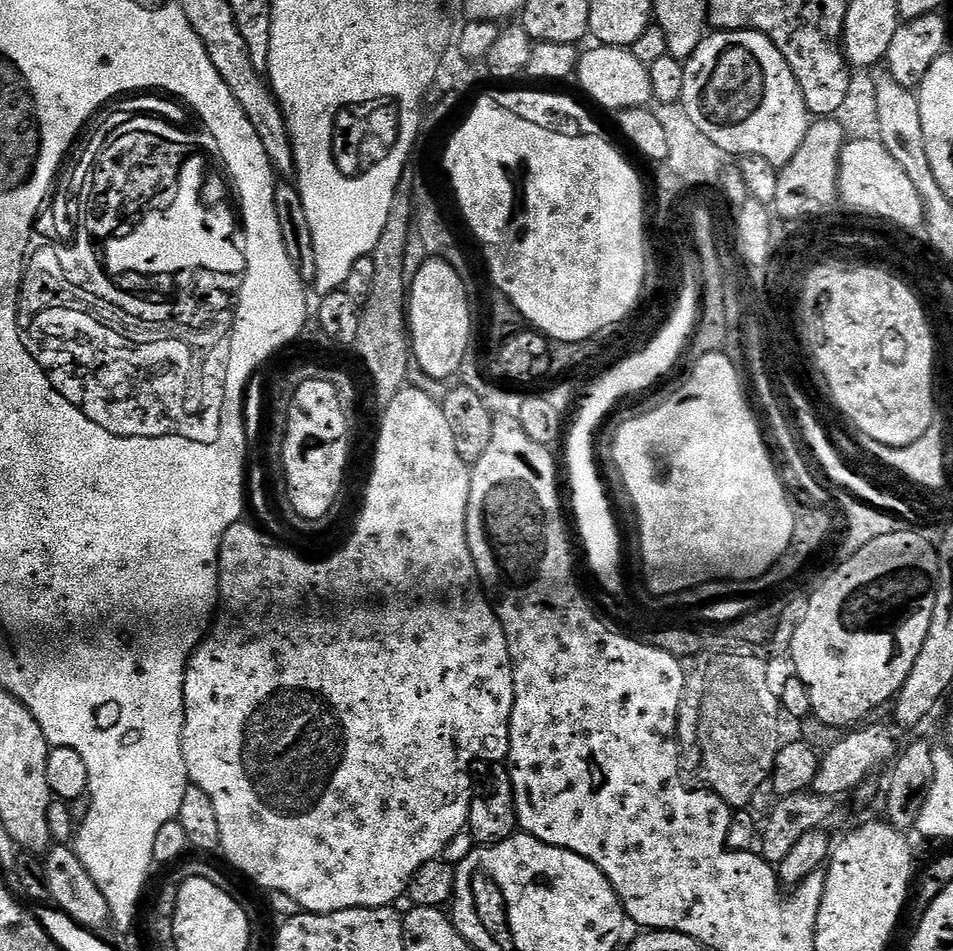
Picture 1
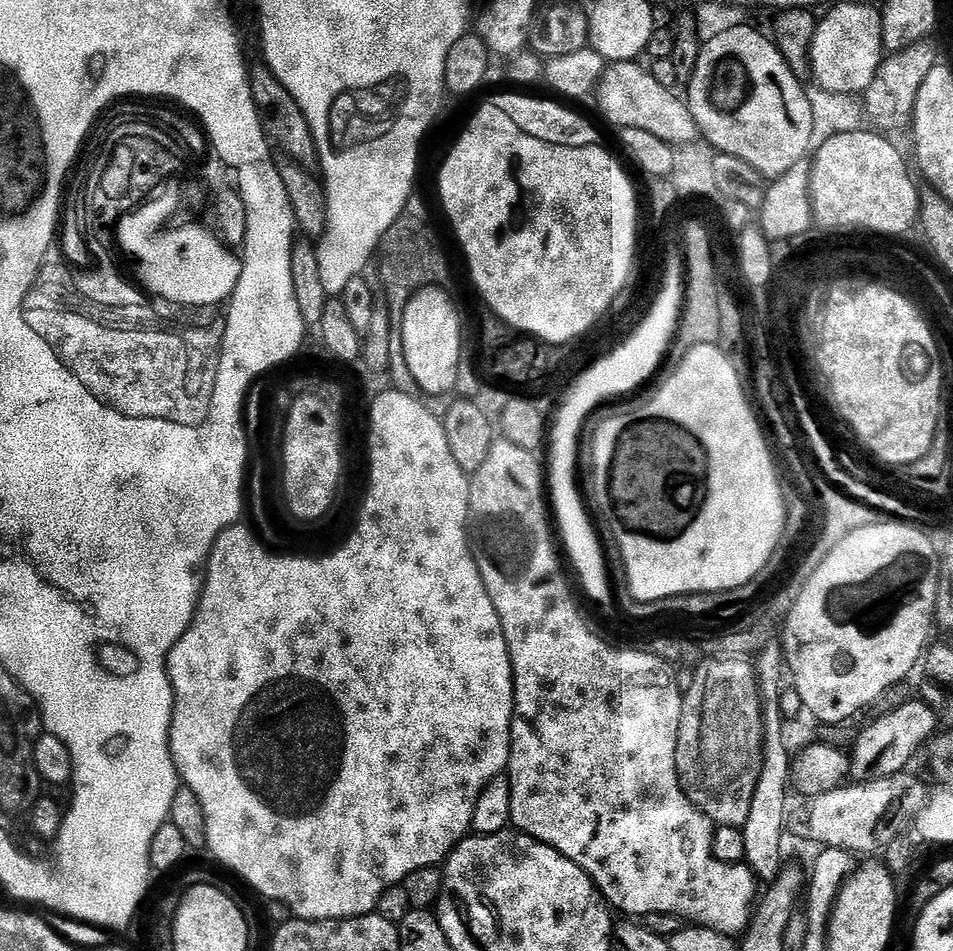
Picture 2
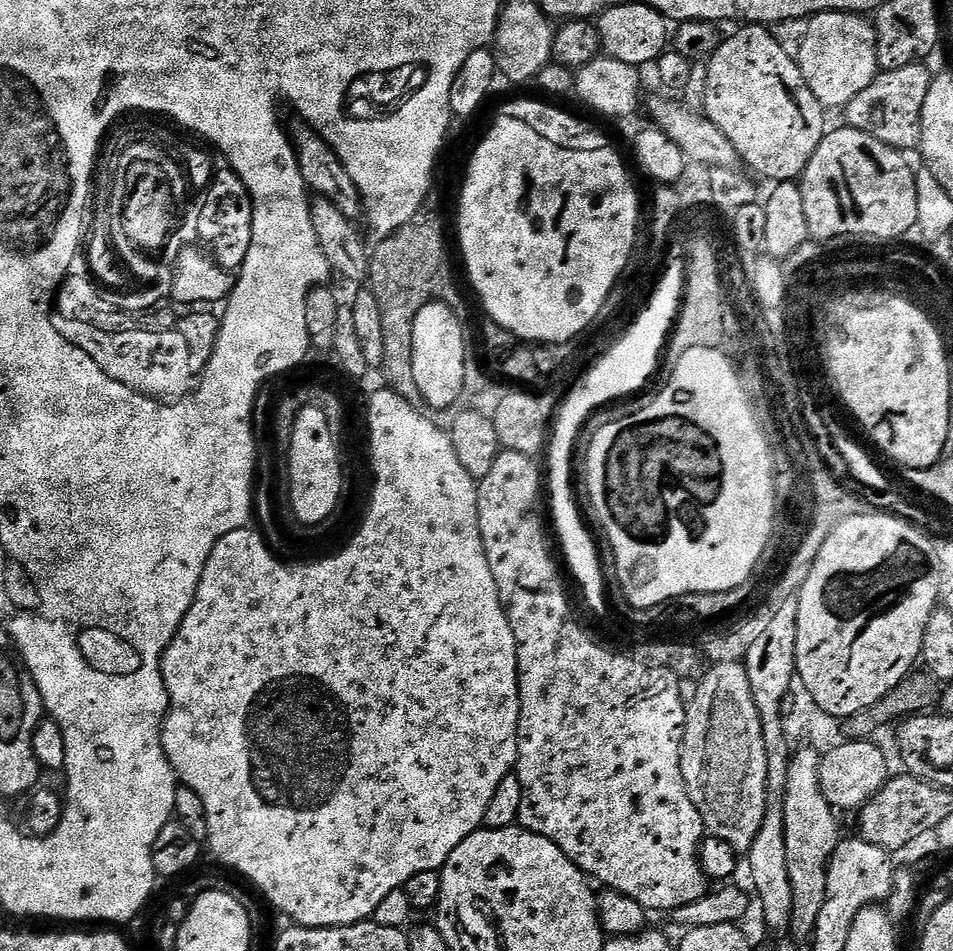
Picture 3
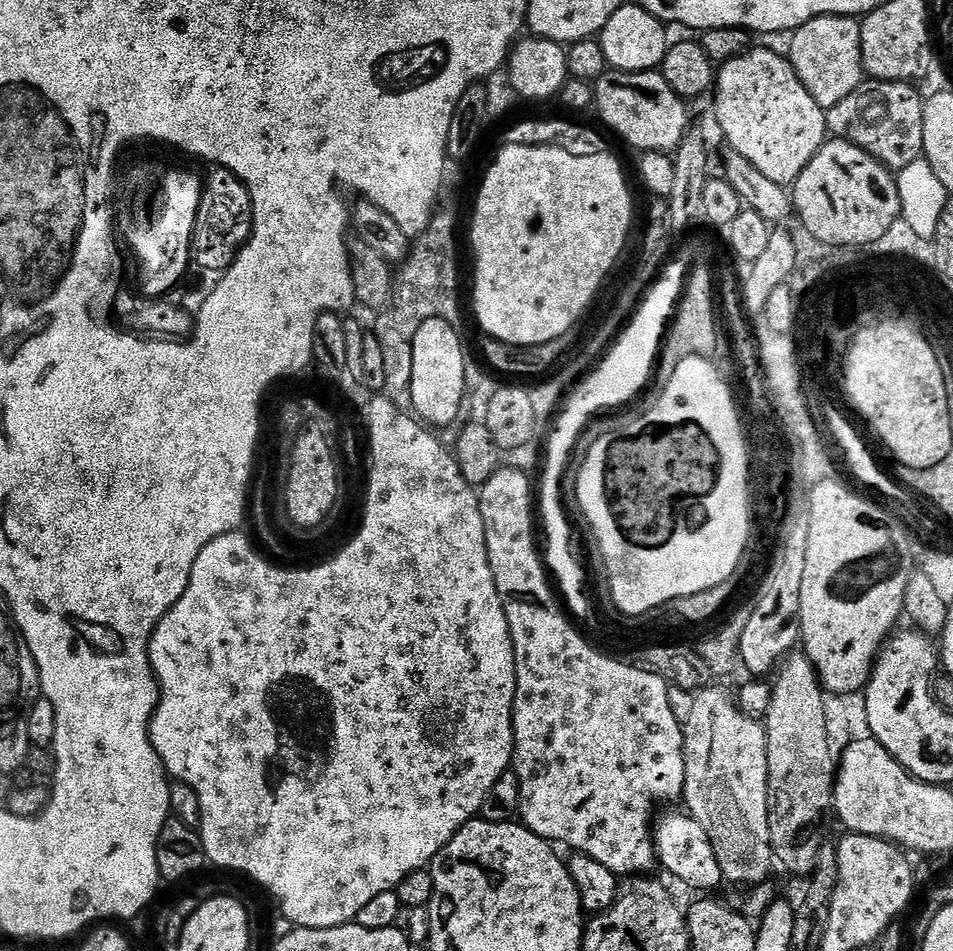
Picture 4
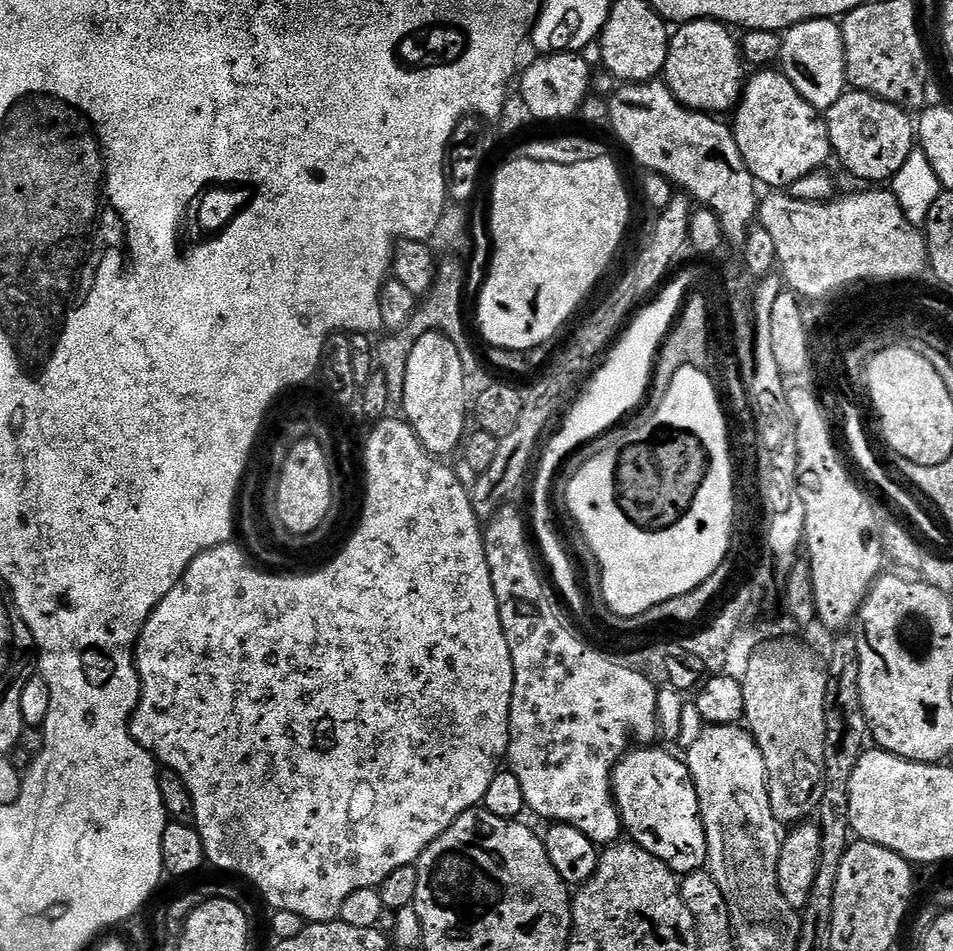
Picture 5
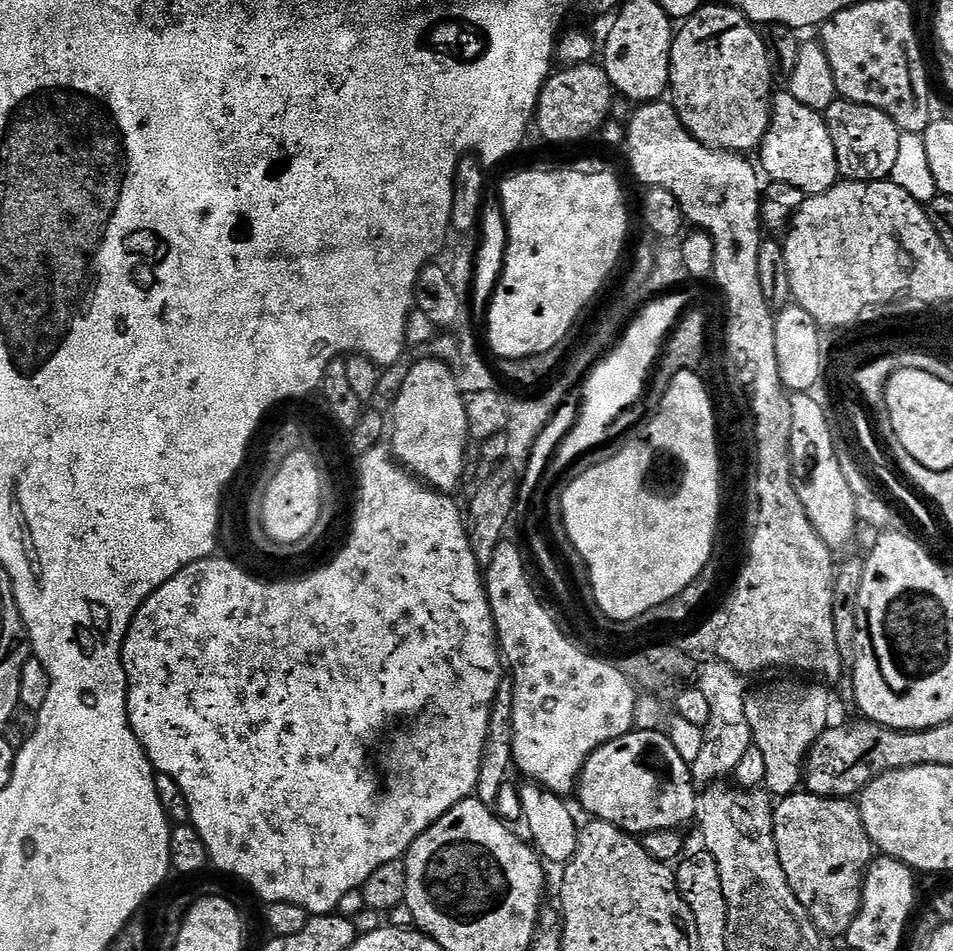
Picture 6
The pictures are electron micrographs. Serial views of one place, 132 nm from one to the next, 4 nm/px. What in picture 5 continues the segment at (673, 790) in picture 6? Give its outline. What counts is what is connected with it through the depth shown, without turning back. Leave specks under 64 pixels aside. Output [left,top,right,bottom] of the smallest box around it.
[612,746,708,874]

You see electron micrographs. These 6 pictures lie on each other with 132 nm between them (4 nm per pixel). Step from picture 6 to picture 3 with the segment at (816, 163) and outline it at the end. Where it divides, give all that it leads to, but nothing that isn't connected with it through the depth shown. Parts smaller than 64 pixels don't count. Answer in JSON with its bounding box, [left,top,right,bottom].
[703,24,826,182]

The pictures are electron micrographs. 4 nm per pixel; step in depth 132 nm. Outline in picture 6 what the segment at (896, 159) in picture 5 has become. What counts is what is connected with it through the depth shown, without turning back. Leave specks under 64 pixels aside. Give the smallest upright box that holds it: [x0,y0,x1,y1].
[826,98,902,180]

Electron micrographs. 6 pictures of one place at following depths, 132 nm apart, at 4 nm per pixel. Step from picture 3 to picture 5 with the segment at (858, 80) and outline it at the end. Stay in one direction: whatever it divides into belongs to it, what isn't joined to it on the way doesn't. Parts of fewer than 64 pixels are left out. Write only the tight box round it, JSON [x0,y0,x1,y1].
[778,19,849,110]

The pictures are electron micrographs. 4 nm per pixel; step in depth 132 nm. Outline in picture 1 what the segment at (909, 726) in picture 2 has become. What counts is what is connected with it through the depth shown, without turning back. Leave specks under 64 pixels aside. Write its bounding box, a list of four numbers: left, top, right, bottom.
[811,723,901,799]

